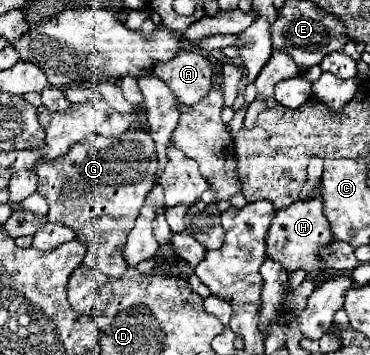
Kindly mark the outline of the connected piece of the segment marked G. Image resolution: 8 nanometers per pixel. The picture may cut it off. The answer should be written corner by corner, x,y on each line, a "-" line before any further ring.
130,129
116,139
98,137
98,147
88,141
76,143
60,159
40,159
34,171
38,175
38,191
50,205
48,221
74,229
76,237
86,245
82,263
110,277
120,277
130,267
124,259
128,233
140,215
146,193
154,185
158,167
160,163
148,131

